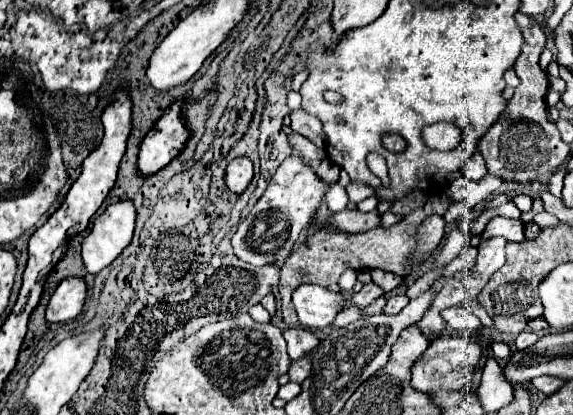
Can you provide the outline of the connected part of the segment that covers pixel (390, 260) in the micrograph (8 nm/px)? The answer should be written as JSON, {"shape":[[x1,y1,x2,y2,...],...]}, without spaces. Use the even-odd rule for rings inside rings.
{"shape":[[445,194,439,196,431,196,427,200,425,206,413,210,411,214,407,214,403,220,400,220,390,228,375,228,375,230,367,230,361,234,343,234,337,230,329,230,325,224,319,224,317,230,313,234,307,236,307,240,291,252,291,256,285,260,283,268,281,268,281,280,279,280,279,294,281,294,281,302,283,302,283,320,287,324,297,324,297,312,291,304,291,294,297,286,301,284,319,284,319,286,329,286,333,282,339,280,339,276,345,270,387,270,387,272,395,272,405,276,407,270,403,268,407,256,413,252,413,246,417,246,417,240,413,240,413,232,417,232,419,224,431,216,431,214,443,214,449,206,449,198]]}

